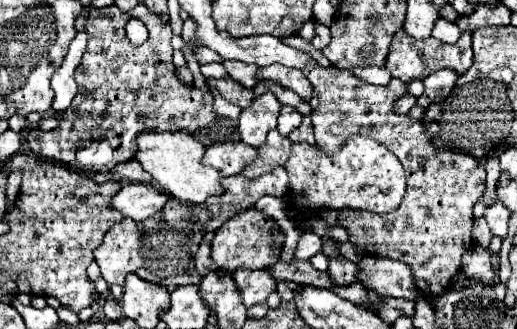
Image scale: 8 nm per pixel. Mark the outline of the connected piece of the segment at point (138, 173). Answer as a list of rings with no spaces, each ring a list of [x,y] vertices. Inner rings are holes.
[[[128,160],[112,168],[112,172],[96,172],[92,178],[96,184],[102,184],[106,180],[128,180],[128,182],[142,182],[142,184],[152,184],[152,176],[142,168],[138,160]]]

